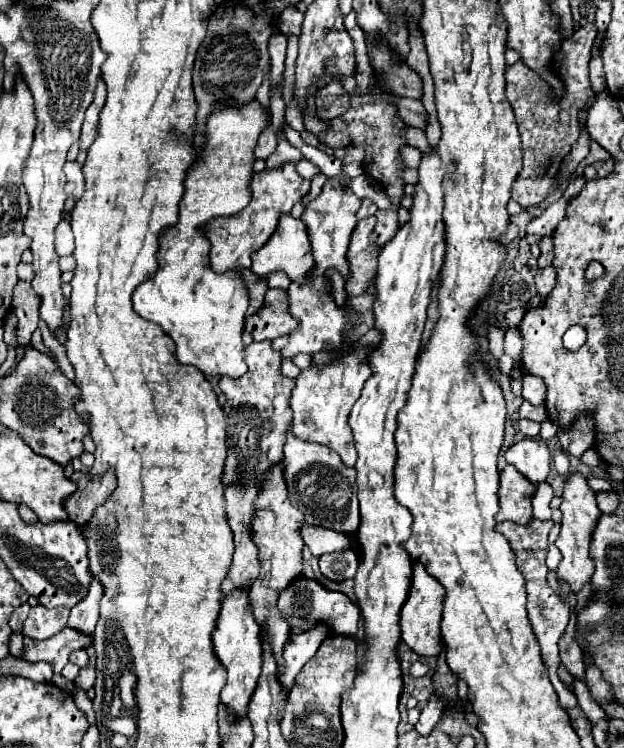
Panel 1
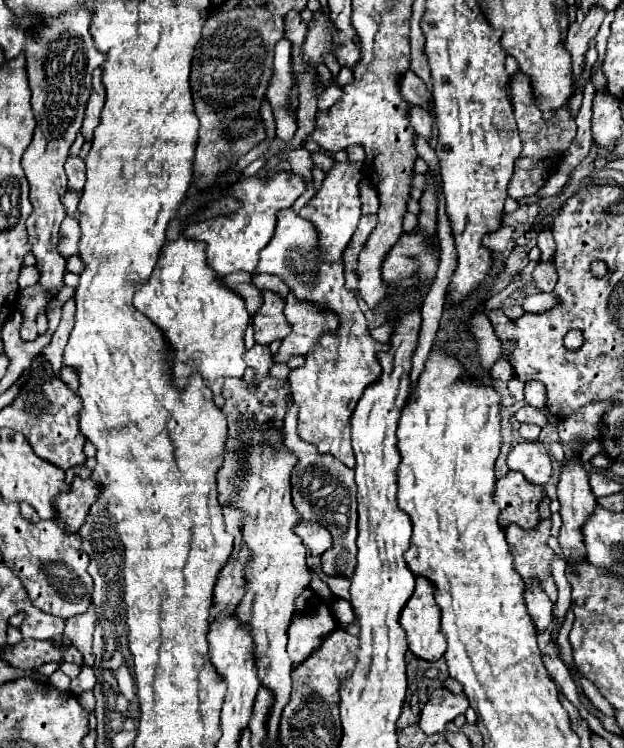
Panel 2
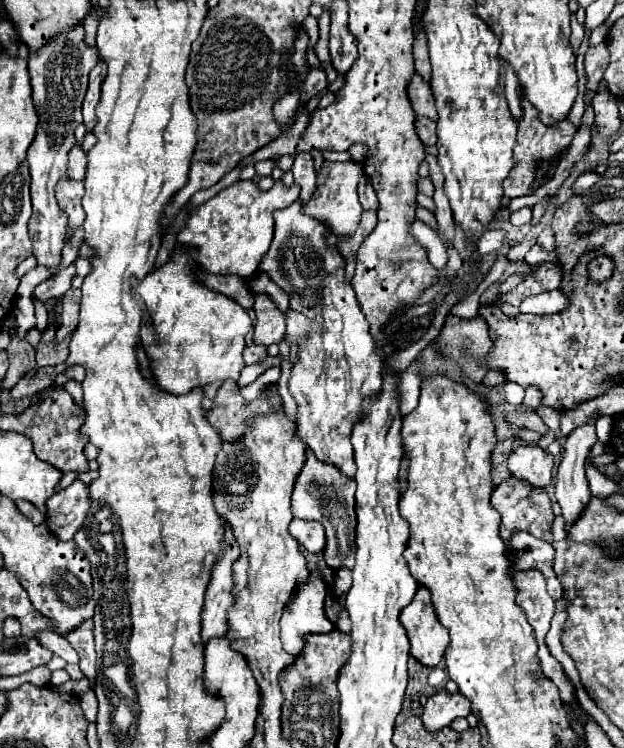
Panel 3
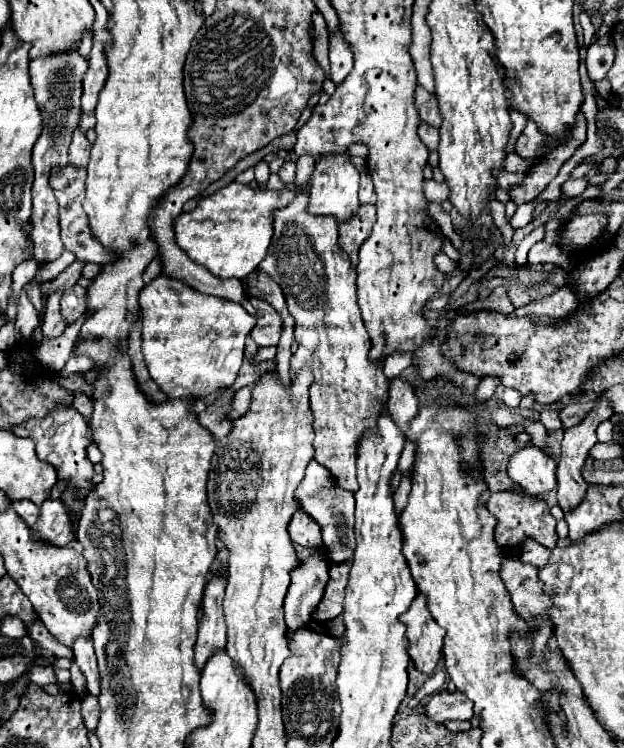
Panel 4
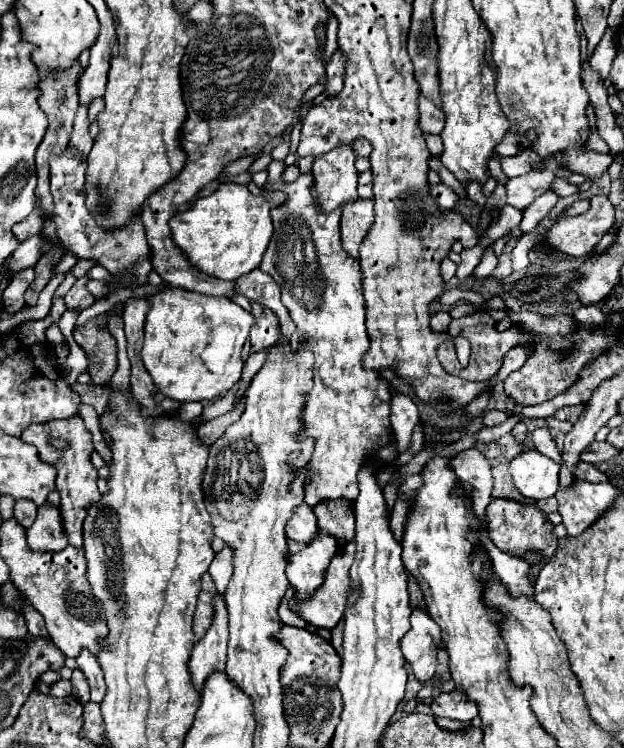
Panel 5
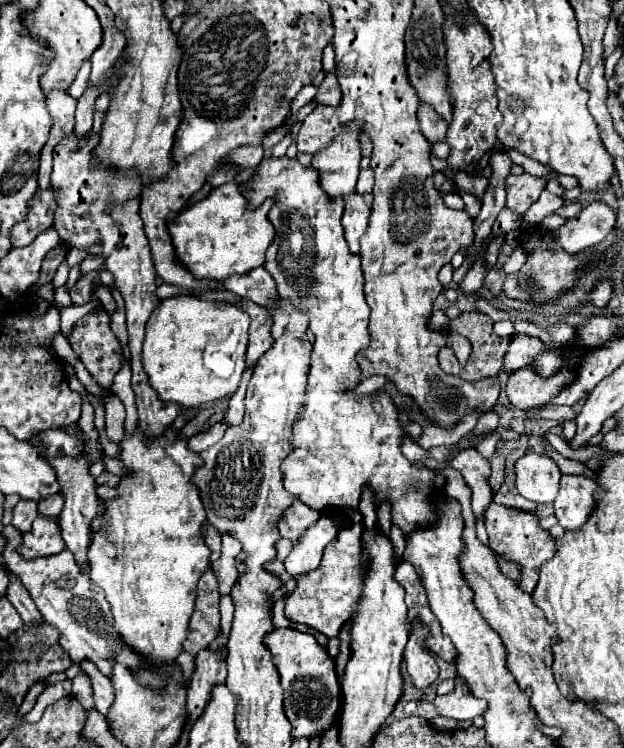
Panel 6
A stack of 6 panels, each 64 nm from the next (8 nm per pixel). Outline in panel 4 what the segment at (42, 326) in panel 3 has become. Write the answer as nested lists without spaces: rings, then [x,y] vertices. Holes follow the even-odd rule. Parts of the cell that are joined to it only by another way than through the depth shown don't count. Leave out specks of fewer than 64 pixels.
[[[34,284],[30,290],[28,290],[28,298],[30,298],[30,302],[34,304],[34,308],[38,310],[38,316],[40,319],[40,323],[43,322],[43,316],[40,314],[40,310],[42,310],[42,296],[40,296],[40,284]]]

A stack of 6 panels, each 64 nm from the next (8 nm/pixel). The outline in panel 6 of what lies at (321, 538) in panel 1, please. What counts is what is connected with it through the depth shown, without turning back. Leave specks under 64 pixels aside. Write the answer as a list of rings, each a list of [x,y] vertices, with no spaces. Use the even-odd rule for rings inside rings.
[[[296,500],[294,506],[290,506],[284,512],[284,518],[280,522],[280,534],[282,534],[282,538],[298,542],[306,534],[306,530],[314,522],[318,522],[318,518],[320,518],[320,512],[312,510],[310,506],[304,506],[304,502]]]

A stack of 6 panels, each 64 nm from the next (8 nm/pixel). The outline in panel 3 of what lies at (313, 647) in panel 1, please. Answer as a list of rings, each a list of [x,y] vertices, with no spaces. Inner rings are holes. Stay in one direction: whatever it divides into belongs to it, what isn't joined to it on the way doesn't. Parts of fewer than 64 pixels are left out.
[[[318,572],[310,574],[310,582],[300,586],[300,594],[292,598],[288,614],[282,618],[282,644],[292,656],[300,656],[308,634],[326,634],[334,630],[324,610],[326,584]]]

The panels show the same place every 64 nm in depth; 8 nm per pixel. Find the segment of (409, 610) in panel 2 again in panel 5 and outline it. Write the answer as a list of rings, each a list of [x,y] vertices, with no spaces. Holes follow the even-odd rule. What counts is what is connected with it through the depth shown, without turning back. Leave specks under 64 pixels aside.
[[[414,608],[410,614],[412,628],[402,638],[404,658],[410,662],[416,678],[420,682],[428,682],[436,674],[436,654],[438,644],[442,642],[442,630],[424,608]]]

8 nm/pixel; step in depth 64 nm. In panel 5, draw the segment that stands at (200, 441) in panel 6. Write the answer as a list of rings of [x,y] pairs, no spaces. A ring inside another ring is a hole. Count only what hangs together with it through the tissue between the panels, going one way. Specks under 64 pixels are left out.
[[[242,396],[240,402],[234,404],[234,408],[232,408],[230,412],[222,414],[220,418],[214,418],[214,420],[210,420],[210,422],[206,422],[206,424],[202,424],[202,426],[198,428],[200,436],[202,436],[208,444],[216,442],[216,438],[220,438],[220,436],[224,434],[224,430],[226,430],[232,422],[236,422],[236,420],[242,416],[242,412],[244,412],[244,402],[246,402],[244,398],[246,398],[246,396]]]

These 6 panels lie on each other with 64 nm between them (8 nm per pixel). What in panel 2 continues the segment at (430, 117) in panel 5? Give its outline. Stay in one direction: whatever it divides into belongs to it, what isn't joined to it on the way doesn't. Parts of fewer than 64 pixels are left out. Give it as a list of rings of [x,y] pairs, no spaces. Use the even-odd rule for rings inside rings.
[[[406,70],[406,72],[400,76],[398,86],[400,86],[400,94],[402,94],[402,98],[404,98],[406,102],[416,102],[416,104],[420,104],[420,106],[426,106],[430,94],[428,94],[424,82],[422,82],[412,70]]]

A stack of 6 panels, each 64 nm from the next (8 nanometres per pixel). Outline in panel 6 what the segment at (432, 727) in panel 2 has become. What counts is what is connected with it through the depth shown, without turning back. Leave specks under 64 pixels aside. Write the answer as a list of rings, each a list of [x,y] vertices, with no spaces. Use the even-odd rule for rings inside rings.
[[[458,678],[458,686],[446,696],[436,696],[434,706],[440,716],[448,716],[454,720],[472,720],[484,714],[486,702],[472,698],[468,694],[468,686],[464,686],[464,682],[460,682]]]

